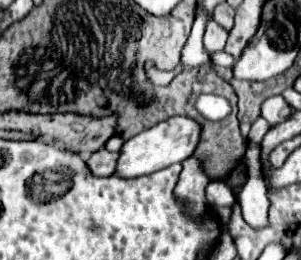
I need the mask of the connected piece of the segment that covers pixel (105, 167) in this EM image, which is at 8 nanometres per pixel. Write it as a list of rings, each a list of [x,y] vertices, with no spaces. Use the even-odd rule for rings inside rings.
[[[98,150],[94,152],[88,160],[86,160],[90,172],[94,176],[110,176],[114,166],[116,166],[116,152],[108,152],[108,150]]]

